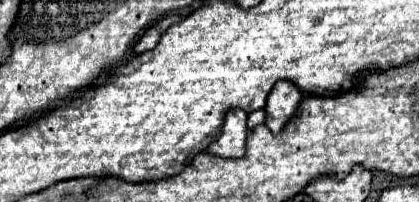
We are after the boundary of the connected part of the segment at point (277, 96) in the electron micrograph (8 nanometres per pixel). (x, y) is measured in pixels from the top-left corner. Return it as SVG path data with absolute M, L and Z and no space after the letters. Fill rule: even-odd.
M278 81L270 95L268 95L268 103L266 103L266 125L272 133L282 131L282 127L288 123L290 115L294 115L296 105L300 103L302 93L300 89L292 83L292 81Z

